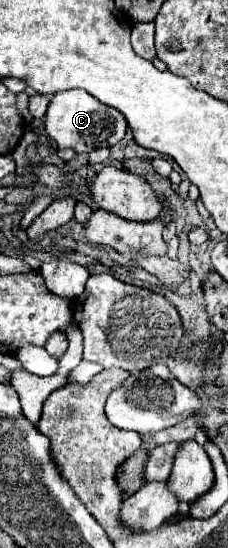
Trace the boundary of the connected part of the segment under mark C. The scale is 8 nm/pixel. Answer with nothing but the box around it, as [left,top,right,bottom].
[44,89,128,155]

